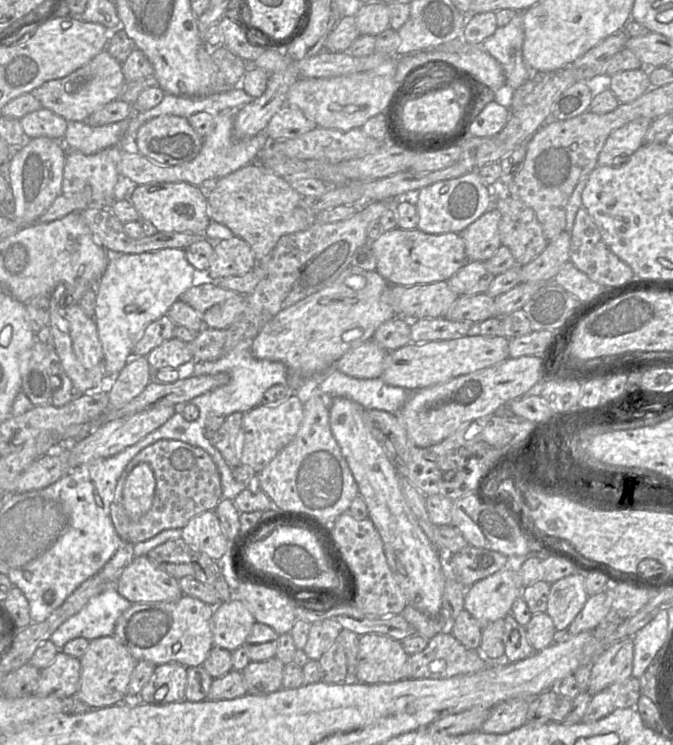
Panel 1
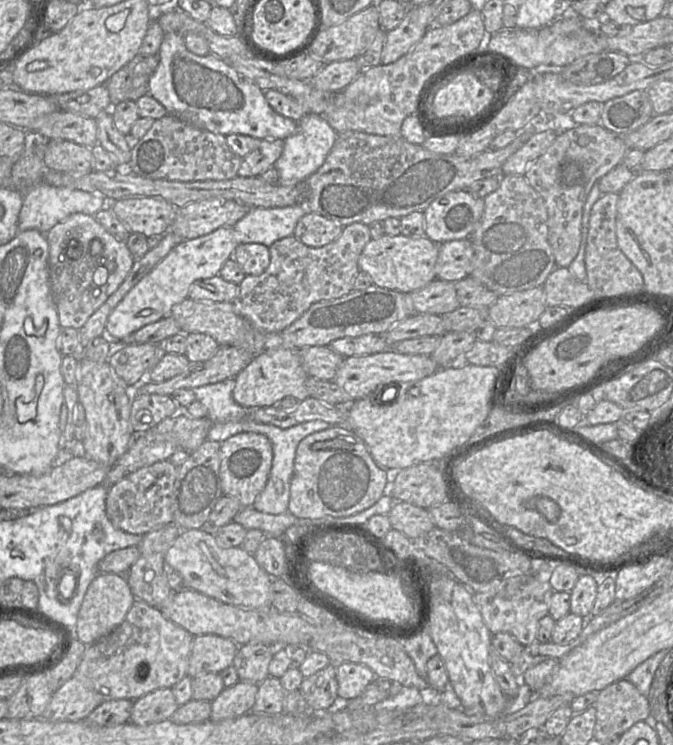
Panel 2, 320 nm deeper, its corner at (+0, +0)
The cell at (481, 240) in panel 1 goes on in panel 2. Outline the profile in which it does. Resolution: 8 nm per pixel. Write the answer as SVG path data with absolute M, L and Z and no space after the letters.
M469 238L439 244L439 253L435 265L436 278L458 282L470 276L473 257L474 248Z

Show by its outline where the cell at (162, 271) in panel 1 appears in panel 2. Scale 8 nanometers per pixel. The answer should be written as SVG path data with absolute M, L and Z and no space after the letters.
M220 227L209 234L177 243L110 313L105 334L113 341L126 340L142 327L170 315L175 305L189 298L190 287L195 281L219 274L223 264L233 257L238 244L232 227Z

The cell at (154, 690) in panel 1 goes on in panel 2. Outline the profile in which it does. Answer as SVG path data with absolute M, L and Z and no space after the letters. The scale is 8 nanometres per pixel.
M171 688L157 689L133 701L130 722L139 726L159 723L179 708Z

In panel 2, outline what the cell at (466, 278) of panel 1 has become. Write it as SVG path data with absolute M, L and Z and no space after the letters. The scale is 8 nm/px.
M434 279L409 295L412 313L445 315L459 305L455 282Z

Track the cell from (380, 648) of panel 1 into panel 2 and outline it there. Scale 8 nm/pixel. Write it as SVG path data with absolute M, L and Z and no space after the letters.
M344 662L335 665L340 703L347 703L360 696L376 678L374 672L362 664Z

